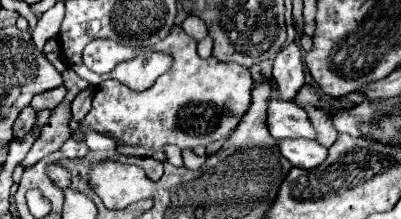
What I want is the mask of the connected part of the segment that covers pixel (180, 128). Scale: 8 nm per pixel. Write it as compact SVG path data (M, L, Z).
M174 25L168 37L140 53L150 51L170 53L174 57L170 71L158 77L156 83L142 93L136 93L118 81L102 81L100 89L94 93L92 111L82 123L98 133L108 133L116 141L152 149L162 149L164 145L194 149L226 139L238 127L252 103L250 69L214 57L200 59L196 53L196 39L186 35L180 25Z

